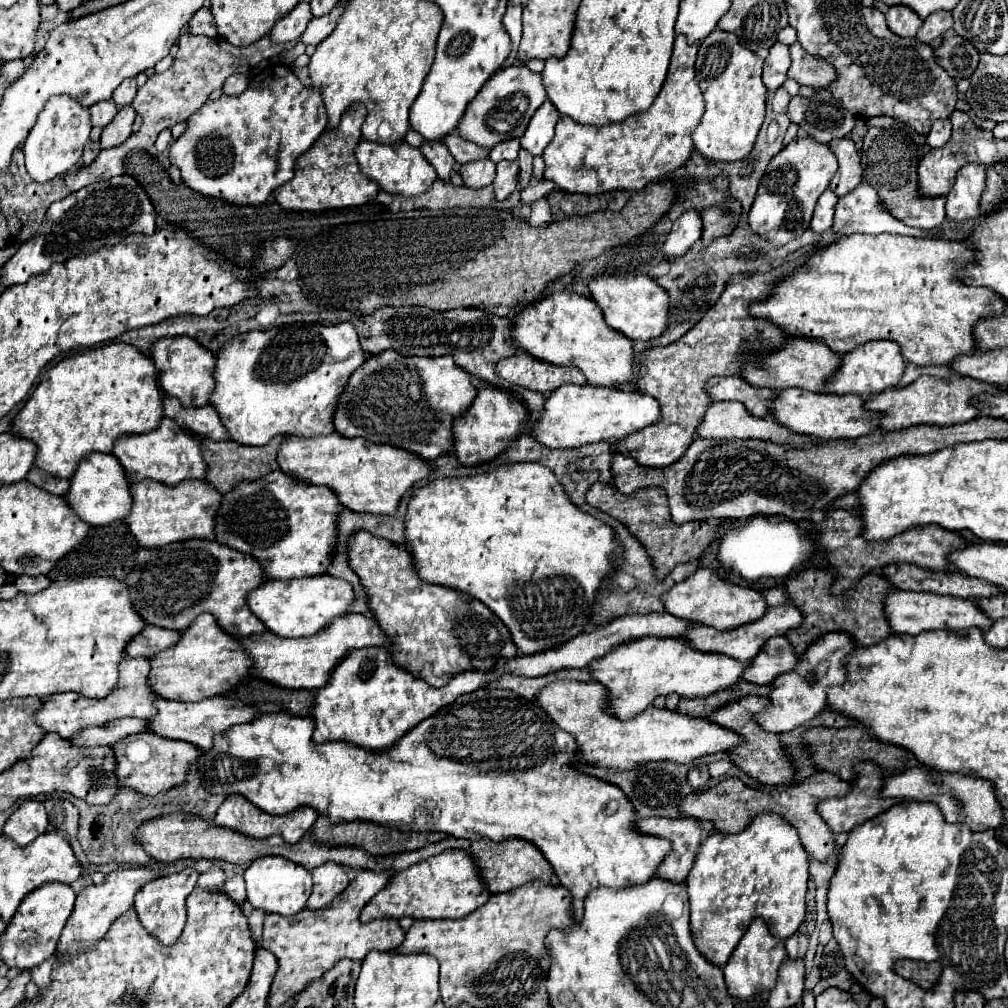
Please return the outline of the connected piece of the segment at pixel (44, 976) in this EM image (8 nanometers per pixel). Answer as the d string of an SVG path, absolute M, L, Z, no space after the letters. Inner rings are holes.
M55 956L47 958L41 966L29 970L31 976L33 976L33 982L35 982L39 988L45 988L45 986L49 984L49 976L51 976L51 966L53 966L53 962L55 962Z

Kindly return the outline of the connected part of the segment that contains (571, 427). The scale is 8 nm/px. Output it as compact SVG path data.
M565 384L549 394L545 400L543 414L533 426L531 436L545 448L577 448L591 442L613 442L641 428L657 422L659 402L647 394L637 394L635 390L615 390L605 386L575 386Z

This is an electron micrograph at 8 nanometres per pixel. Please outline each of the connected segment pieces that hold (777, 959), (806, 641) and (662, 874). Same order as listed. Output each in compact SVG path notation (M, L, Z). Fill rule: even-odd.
M755 918L751 922L749 930L745 932L745 936L741 938L741 942L737 944L737 948L733 950L729 962L723 968L729 994L739 1000L749 1000L761 990L771 990L777 982L777 972L779 972L779 966L785 960L785 956L787 956L785 944L769 934L769 930L761 918Z
M805 568L797 576L787 578L785 582L785 590L791 604L799 608L803 614L803 622L797 628L787 630L785 634L797 656L803 654L807 646L819 636L823 636L825 632L845 632L853 638L857 646L871 646L891 634L891 628L883 618L883 598L889 592L891 584L881 574L875 572L865 574L853 588L849 588L839 596L829 592L831 584L833 584L833 576L817 568Z
M639 818L635 820L635 828L641 834L651 834L657 838L665 838L671 842L671 852L663 858L663 862L659 864L655 876L661 880L669 880L669 882L685 882L691 866L693 866L693 858L695 852L699 848L699 844L715 830L713 824L709 820L691 820L691 818Z

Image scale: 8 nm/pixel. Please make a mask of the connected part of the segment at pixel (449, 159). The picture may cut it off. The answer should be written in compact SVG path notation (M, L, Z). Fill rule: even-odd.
M425 140L421 146L419 146L419 150L423 152L423 156L429 160L429 164L437 170L437 174L439 174L439 178L441 180L449 180L449 176L451 176L451 172L453 172L453 156L449 154L449 150L447 150L447 146L443 144L443 142L429 142L429 140Z

